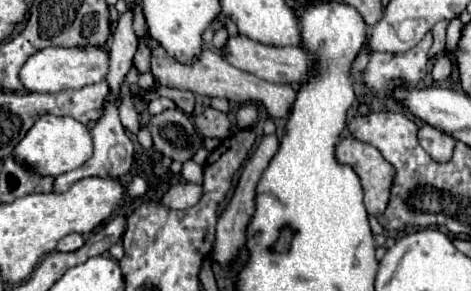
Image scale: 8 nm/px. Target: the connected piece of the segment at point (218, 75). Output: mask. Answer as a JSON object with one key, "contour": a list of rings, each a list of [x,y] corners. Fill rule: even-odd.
{"contour":[[[202,43],[200,47],[200,55],[196,57],[196,63],[176,63],[176,59],[172,59],[172,55],[168,55],[161,46],[154,49],[152,53],[152,67],[154,67],[154,85],[148,91],[140,91],[134,95],[136,101],[142,101],[142,97],[150,91],[156,91],[158,87],[172,87],[172,89],[182,89],[182,91],[192,91],[194,95],[206,95],[206,97],[224,97],[230,101],[258,101],[266,107],[266,111],[272,117],[288,117],[288,111],[294,103],[296,91],[290,85],[280,85],[280,83],[268,83],[248,71],[236,69],[230,63],[224,61],[224,57],[220,53],[214,51],[214,47]]]}

